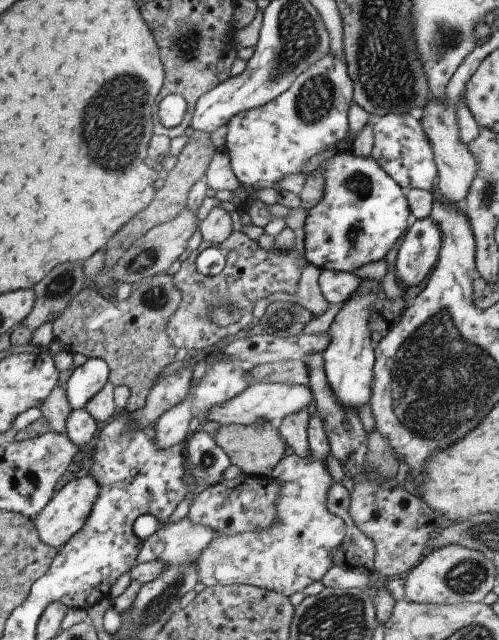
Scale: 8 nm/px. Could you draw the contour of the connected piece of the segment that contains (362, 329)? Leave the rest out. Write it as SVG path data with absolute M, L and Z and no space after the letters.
M370 278L362 279L362 284L356 290L356 294L337 312L329 328L332 342L323 355L326 378L332 386L338 402L344 408L350 408L356 412L358 412L359 406L371 404L372 400L375 352L370 330L370 316L372 316L372 304L374 304L375 298L381 295L379 288L380 283L370 280Z

